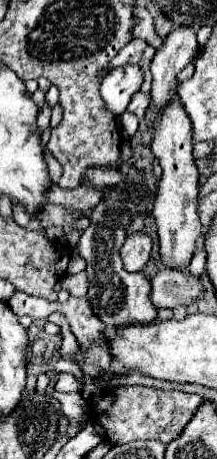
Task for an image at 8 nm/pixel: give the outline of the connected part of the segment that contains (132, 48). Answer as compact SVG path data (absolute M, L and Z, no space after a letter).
M133 38L124 48L122 48L117 53L106 70L109 71L114 67L124 66L127 64L138 64L147 46L148 44L146 43L146 41Z

